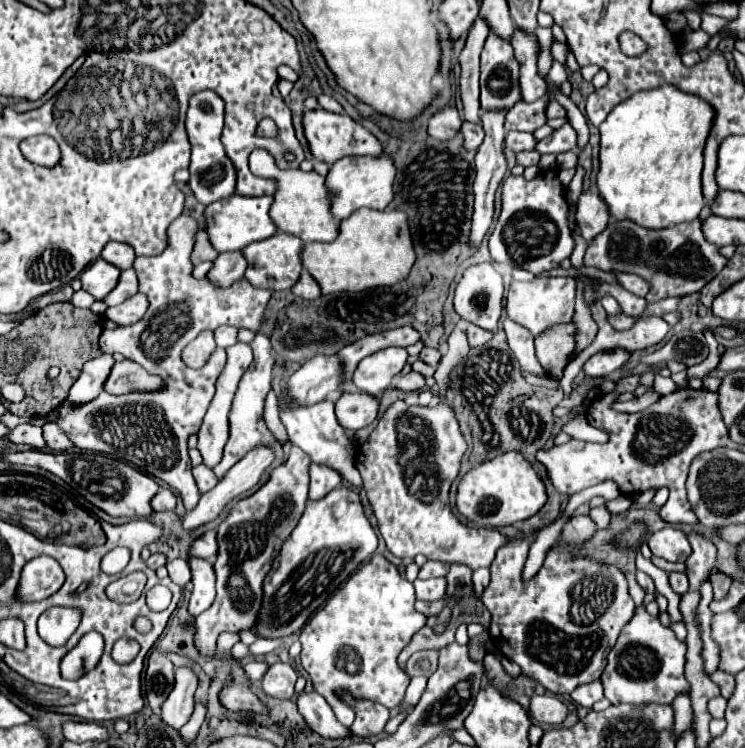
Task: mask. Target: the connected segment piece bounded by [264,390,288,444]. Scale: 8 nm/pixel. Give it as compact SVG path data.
M270 390L268 396L266 396L266 408L264 408L264 422L268 426L268 430L274 434L274 438L280 442L280 444L286 444L288 438L286 438L286 430L282 428L282 422L278 418L278 400L276 400L276 394Z

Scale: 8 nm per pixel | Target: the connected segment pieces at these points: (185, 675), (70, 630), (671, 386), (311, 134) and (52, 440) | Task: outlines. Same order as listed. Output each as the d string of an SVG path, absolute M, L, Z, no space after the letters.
M178 668L176 670L176 684L166 702L162 704L160 710L160 720L162 724L168 724L174 730L180 730L192 710L194 710L194 690L196 690L196 674L190 668Z
M54 606L54 608L48 608L38 618L38 634L42 636L44 642L52 646L62 646L74 634L78 624L80 624L78 608Z
M658 372L656 376L654 376L654 386L652 386L658 394L670 394L670 392L674 392L676 390L676 384L672 382L672 378L670 376L666 376L666 372Z
M322 108L312 112L308 110L304 114L304 132L312 154L326 164L334 164L344 156L378 156L382 152L382 144L378 142L378 138L372 132L368 132L362 124L352 120L348 114L334 114Z
M46 422L44 424L44 438L46 438L46 448L52 452L62 452L62 450L74 450L74 446L70 444L68 436L60 432L58 424L54 422Z

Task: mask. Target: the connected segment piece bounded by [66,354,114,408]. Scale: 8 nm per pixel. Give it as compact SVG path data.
M102 354L100 358L88 360L82 368L80 378L72 384L70 392L68 392L68 406L78 406L78 404L86 404L88 400L98 398L98 394L104 388L106 376L110 374L110 368L114 366L114 358L112 354Z

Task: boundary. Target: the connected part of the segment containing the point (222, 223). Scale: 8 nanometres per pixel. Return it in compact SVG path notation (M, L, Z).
M232 194L228 198L222 198L206 208L204 220L208 224L208 236L212 246L218 252L230 252L230 250L242 250L252 242L266 240L276 234L276 226L272 218L268 216L268 210L272 206L274 198L272 196L260 196L260 198L248 198L240 194Z

